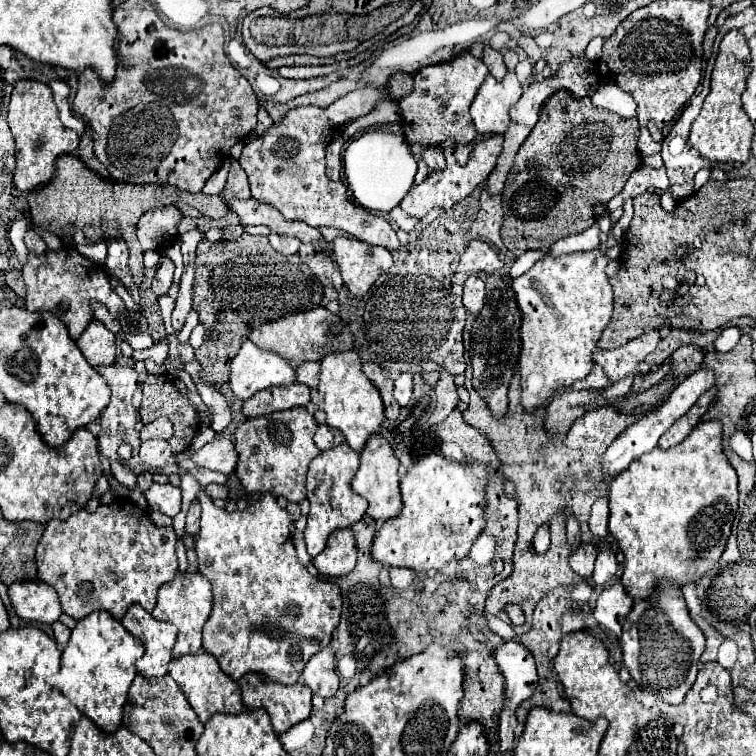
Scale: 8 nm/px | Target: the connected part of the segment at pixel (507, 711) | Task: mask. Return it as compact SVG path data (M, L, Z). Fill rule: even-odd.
M507 640L507 642L501 642L497 648L493 648L493 658L505 678L505 698L503 698L503 708L501 708L501 714L499 714L499 746L501 746L501 752L511 752L513 750L513 730L517 726L517 718L515 718L515 710L517 706L527 700L535 688L537 688L537 670L535 670L535 660L533 660L533 654L519 642L515 640Z

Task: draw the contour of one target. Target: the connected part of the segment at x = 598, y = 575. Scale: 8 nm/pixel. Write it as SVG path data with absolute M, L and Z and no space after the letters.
M599 550L597 560L595 560L595 570L593 570L593 580L597 586L605 584L609 578L617 574L617 560L613 550Z

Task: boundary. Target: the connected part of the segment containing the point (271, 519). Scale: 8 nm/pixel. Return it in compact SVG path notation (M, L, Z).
M199 494L201 502L201 532L197 534L195 550L199 572L213 586L213 610L203 626L203 648L213 654L221 670L239 680L247 672L259 672L279 684L295 684L301 670L313 654L331 642L331 634L341 618L341 588L335 582L311 576L299 562L291 540L291 518L277 504L273 494L263 494L261 500L247 506L243 512L227 512L217 508L207 494Z

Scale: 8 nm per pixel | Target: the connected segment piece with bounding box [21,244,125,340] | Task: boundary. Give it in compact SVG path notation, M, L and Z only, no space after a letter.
M61 246L59 250L45 250L43 254L27 254L27 260L23 264L23 280L27 286L27 298L25 308L29 312L49 310L55 314L69 330L71 340L77 340L81 332L87 328L87 324L95 318L91 302L101 302L113 318L119 318L119 314L125 310L125 302L121 296L111 288L109 276L105 266L99 266L91 258L79 254L75 246Z

